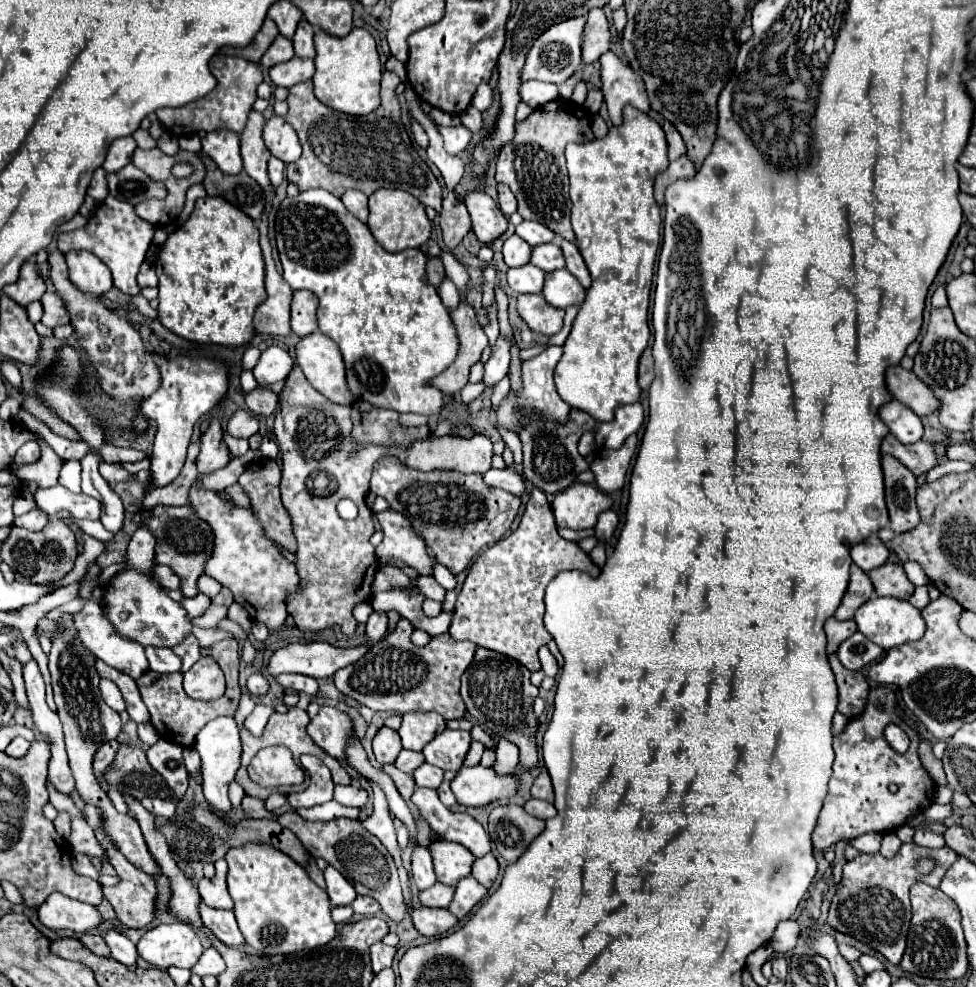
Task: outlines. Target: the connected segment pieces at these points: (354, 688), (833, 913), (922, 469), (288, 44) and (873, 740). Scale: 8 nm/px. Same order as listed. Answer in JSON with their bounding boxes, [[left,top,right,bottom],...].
[[334,619,476,721],[828,842,958,965],[882,435,936,477],[260,35,294,69],[812,687,934,849]]

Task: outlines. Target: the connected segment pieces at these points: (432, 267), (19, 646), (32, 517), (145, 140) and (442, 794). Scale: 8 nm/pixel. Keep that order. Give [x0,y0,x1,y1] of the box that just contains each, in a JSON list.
[[428,259,444,287],[12,639,32,665],[14,511,48,531],[132,129,156,149],[438,773,456,807]]

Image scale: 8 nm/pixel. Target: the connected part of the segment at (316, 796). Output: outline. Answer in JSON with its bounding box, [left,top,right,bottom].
[288,755,334,809]

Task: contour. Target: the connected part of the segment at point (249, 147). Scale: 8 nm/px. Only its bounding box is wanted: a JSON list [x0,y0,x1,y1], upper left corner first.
[240,111,274,197]

